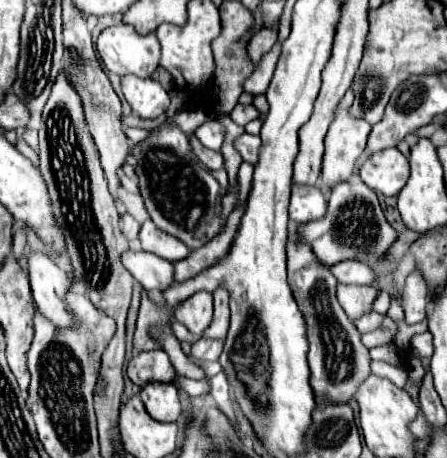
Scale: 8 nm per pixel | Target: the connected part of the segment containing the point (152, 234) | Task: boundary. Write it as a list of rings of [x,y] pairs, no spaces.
[[[146,220],[142,224],[138,238],[140,238],[140,244],[146,252],[152,252],[152,254],[166,258],[170,262],[178,262],[190,254],[186,244],[182,244],[176,236],[162,232],[152,220]]]

